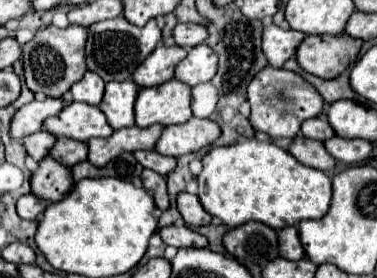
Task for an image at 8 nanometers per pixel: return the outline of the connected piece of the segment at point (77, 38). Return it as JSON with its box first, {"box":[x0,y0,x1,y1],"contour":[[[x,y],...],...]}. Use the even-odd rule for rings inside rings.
{"box":[24,26,88,98],"contour":[[[48,26],[40,30],[32,42],[24,44],[24,74],[26,74],[26,84],[34,94],[46,94],[50,98],[60,98],[64,92],[70,90],[74,82],[82,78],[86,72],[84,64],[84,44],[88,38],[88,28],[82,26],[68,26],[68,28],[56,28]],[[58,56],[60,62],[58,64]]]}

